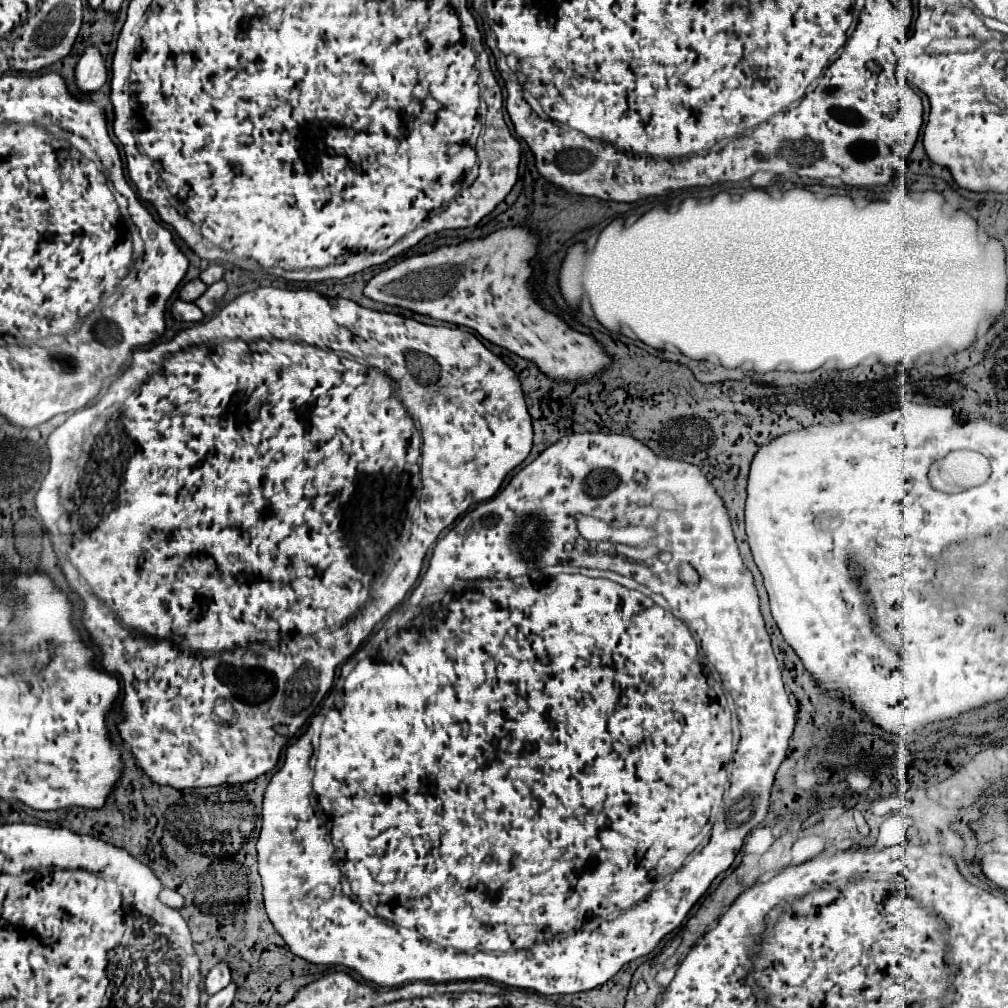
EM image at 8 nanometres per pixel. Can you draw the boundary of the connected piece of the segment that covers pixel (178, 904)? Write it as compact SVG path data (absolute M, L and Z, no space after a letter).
M164 888L160 892L160 900L172 908L184 908L184 898L176 892L176 890L170 890L170 888Z

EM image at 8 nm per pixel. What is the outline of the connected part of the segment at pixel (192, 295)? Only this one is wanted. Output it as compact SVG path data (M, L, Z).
M192 280L192 282L184 284L184 288L180 290L180 298L194 302L194 300L198 300L206 290L208 290L208 284L204 284L202 280Z

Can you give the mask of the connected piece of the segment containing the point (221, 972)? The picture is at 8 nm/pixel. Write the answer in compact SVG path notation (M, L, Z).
M220 962L220 964L216 964L216 966L208 972L208 976L206 976L206 980L204 980L204 990L208 992L208 996L210 996L210 994L216 994L216 992L222 990L224 986L228 986L230 980L232 980L232 976L230 976L230 966L228 966L226 962Z

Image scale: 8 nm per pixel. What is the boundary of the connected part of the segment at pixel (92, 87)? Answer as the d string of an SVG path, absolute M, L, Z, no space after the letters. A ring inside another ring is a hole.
M88 46L76 66L76 86L80 92L96 92L108 78L104 56L96 46Z

